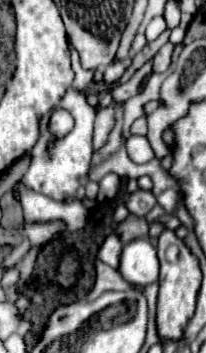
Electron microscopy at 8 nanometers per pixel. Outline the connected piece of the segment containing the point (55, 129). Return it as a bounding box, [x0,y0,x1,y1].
[48,110,74,140]

